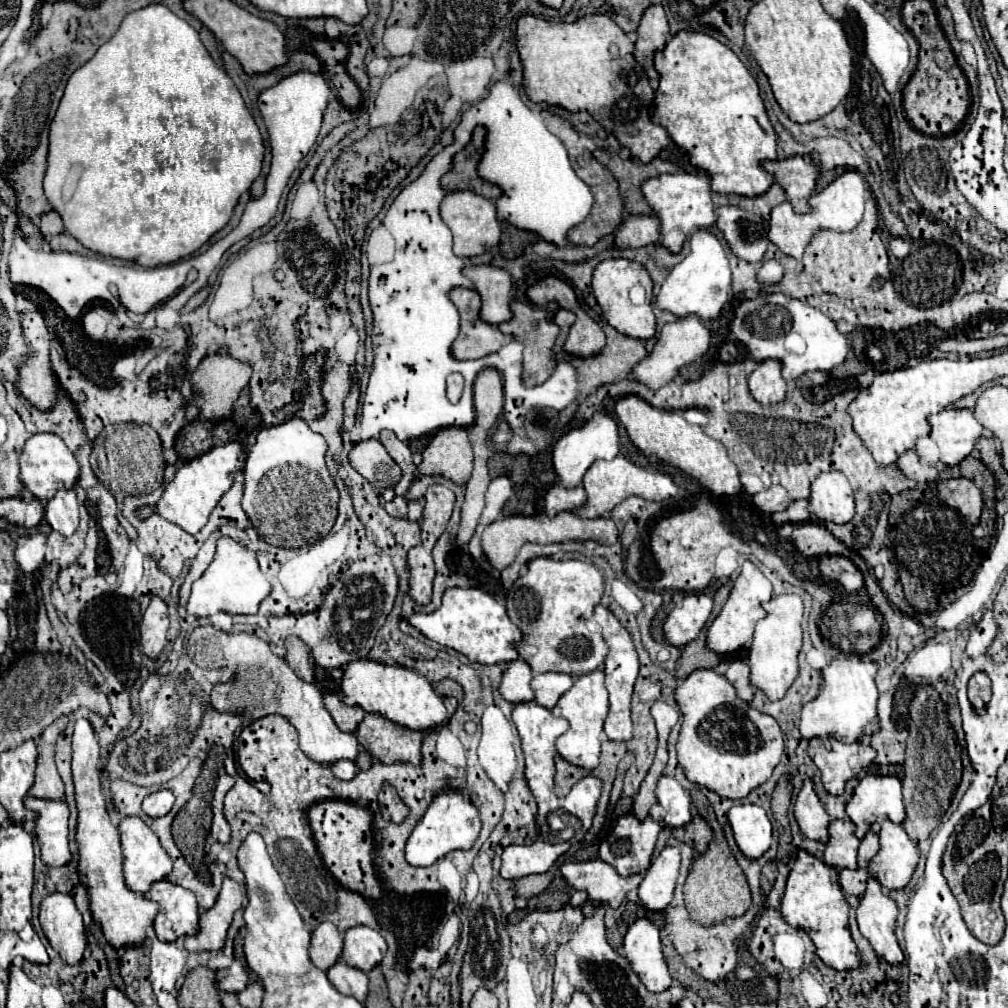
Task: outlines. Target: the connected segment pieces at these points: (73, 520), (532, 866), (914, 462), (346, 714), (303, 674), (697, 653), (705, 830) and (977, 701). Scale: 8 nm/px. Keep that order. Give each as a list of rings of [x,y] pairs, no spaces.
[[[58,489],[46,503],[44,521],[60,535],[72,535],[78,529],[78,501],[74,489]]]
[[[538,843],[520,851],[520,845],[508,845],[502,853],[502,869],[500,875],[504,879],[520,879],[534,873],[546,873],[556,859],[540,859]]]
[[[906,451],[896,459],[896,467],[912,481],[934,481],[938,477],[938,469],[926,467],[918,461],[918,455],[914,451]]]
[[[334,693],[324,695],[324,705],[332,713],[332,719],[336,721],[336,725],[340,729],[348,731],[348,733],[352,733],[358,727],[358,723],[364,719],[364,715],[366,715],[362,707],[358,707],[358,705],[350,707],[350,705],[342,703],[340,697],[334,695]]]
[[[290,635],[284,645],[286,645],[286,661],[288,661],[290,669],[302,681],[312,683],[314,681],[314,669],[312,669],[312,663],[310,663],[310,651],[304,645],[304,641],[298,639],[296,635]]]
[[[692,641],[692,643],[684,645],[684,651],[682,651],[680,659],[676,661],[676,677],[684,679],[696,669],[714,669],[718,665],[718,661],[720,661],[720,657],[716,653],[712,653],[704,643]]]
[[[694,817],[684,829],[684,843],[692,845],[698,853],[704,853],[712,839],[712,829],[708,827],[708,823],[702,817]]]
[[[976,673],[970,683],[968,683],[968,699],[970,699],[970,705],[976,713],[984,713],[986,707],[988,707],[988,701],[990,701],[990,681],[984,673]]]

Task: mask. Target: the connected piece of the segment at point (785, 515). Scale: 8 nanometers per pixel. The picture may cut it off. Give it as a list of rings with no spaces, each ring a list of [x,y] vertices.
[[[806,499],[792,501],[782,513],[774,513],[772,515],[772,521],[776,525],[784,525],[784,523],[804,523],[808,519],[810,519],[810,513],[808,513],[808,501]]]

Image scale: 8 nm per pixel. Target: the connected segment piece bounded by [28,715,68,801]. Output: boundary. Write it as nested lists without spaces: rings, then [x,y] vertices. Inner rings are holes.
[[[64,715],[56,719],[52,725],[48,725],[38,739],[40,755],[38,755],[38,767],[36,767],[36,781],[28,791],[30,797],[54,799],[54,801],[64,799],[64,783],[54,765],[54,745],[66,725],[68,725],[68,717]]]

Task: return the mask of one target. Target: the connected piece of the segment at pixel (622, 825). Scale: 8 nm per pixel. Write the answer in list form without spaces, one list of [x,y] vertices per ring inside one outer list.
[[[632,813],[622,815],[606,837],[606,857],[604,841],[600,843],[600,859],[610,863],[622,877],[640,873],[650,867],[658,833],[660,825],[652,817],[636,819]]]

